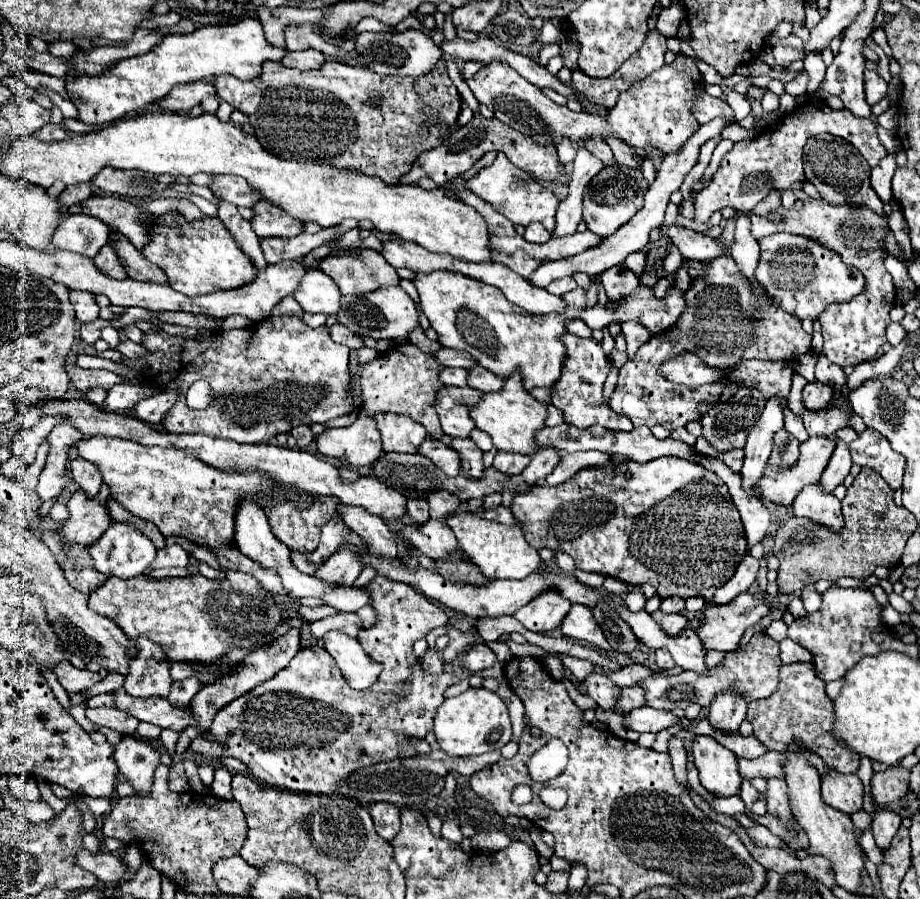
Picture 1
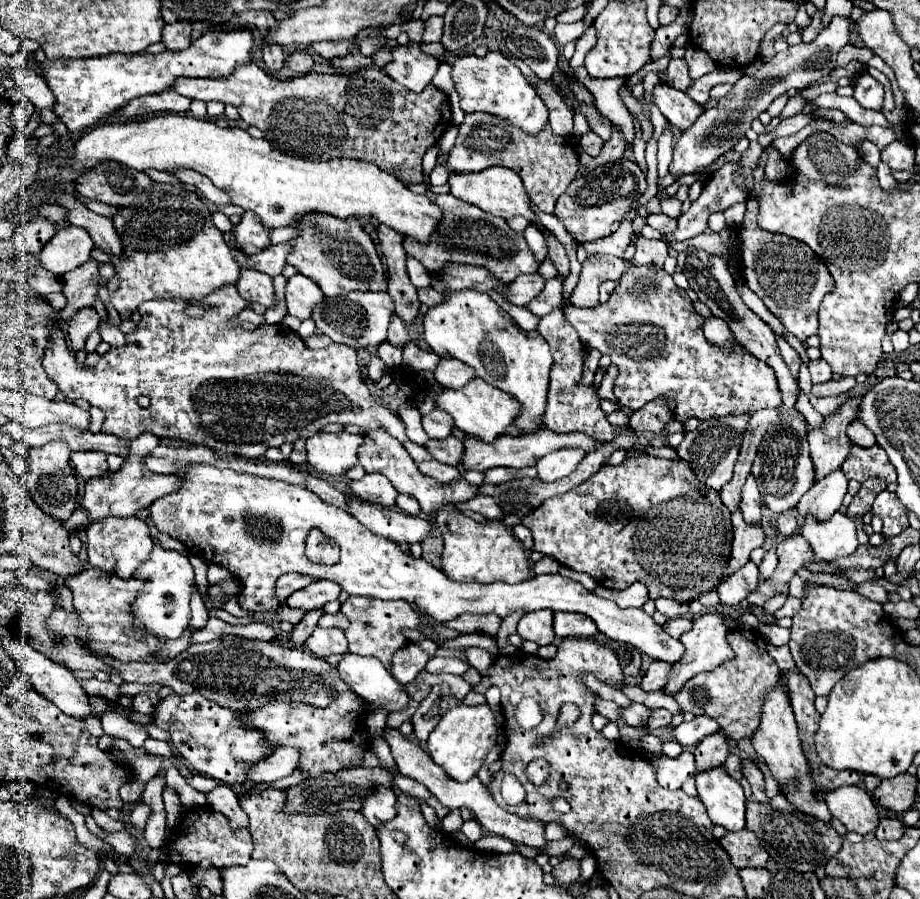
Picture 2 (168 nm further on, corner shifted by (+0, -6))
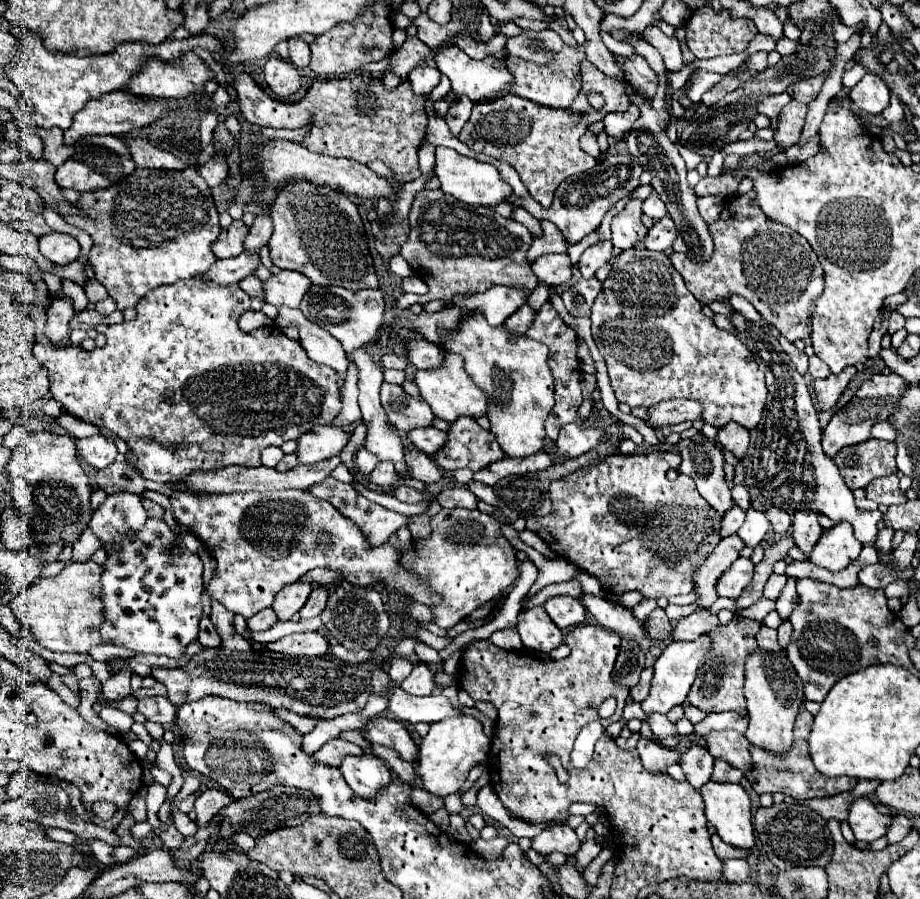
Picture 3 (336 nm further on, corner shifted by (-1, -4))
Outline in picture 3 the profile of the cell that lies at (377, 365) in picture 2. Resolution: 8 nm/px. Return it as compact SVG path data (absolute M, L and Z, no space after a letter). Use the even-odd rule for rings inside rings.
M382 384L382 406L386 410L388 422L400 432L410 432L418 426L430 426L434 414L424 400L416 400L406 394L398 384Z

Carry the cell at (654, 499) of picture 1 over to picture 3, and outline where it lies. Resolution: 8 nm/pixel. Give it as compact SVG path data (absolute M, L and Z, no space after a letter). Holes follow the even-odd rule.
M654 450L626 456L616 452L612 458L604 458L600 466L592 466L592 470L578 470L576 474L568 474L564 480L554 480L548 490L552 512L542 518L528 518L526 528L544 538L562 558L568 558L574 566L596 576L606 592L624 594L636 590L644 598L690 594L694 590L692 574L696 566L700 566L720 542L718 530L722 518L698 494L690 476L678 474L676 480L668 480L666 472L678 468L680 456L674 452Z

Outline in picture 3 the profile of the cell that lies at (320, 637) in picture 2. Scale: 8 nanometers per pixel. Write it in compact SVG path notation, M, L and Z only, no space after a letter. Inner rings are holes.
M304 632L304 634L290 634L284 636L276 642L264 644L264 650L268 652L278 652L284 656L292 658L314 658L314 656L324 656L328 652L328 640L320 636L318 632Z

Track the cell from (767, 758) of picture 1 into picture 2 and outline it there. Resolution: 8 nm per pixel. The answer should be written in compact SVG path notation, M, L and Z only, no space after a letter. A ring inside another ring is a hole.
M729 754L729 758L725 760L725 770L735 778L735 780L743 780L743 760L741 760L741 756L737 756L737 754Z

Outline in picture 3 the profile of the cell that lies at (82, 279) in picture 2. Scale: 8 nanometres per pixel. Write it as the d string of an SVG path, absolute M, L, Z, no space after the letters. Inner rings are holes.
M60 298L52 302L52 306L46 312L46 326L44 326L44 336L48 338L48 342L58 346L64 338L68 338L70 334L68 322L72 320L72 316L74 316L72 302Z

